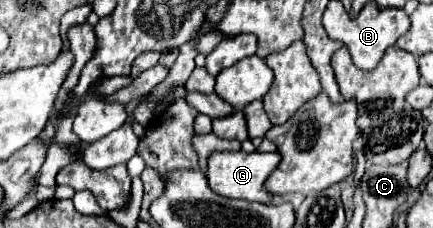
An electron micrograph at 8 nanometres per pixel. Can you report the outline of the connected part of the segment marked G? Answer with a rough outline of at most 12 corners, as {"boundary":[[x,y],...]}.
{"boundary":[[211,152],[209,188],[269,202],[265,178],[279,154]]}

